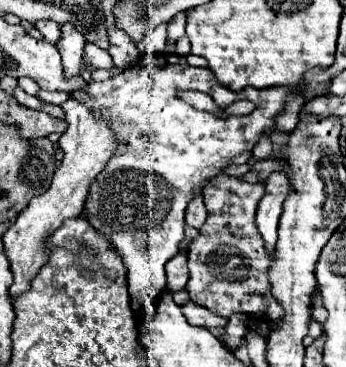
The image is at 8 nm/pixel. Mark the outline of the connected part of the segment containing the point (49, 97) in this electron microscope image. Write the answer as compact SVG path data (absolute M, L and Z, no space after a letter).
M39 90L37 98L43 100L45 104L63 104L69 98L69 94L65 94L65 92L43 92L43 90Z

